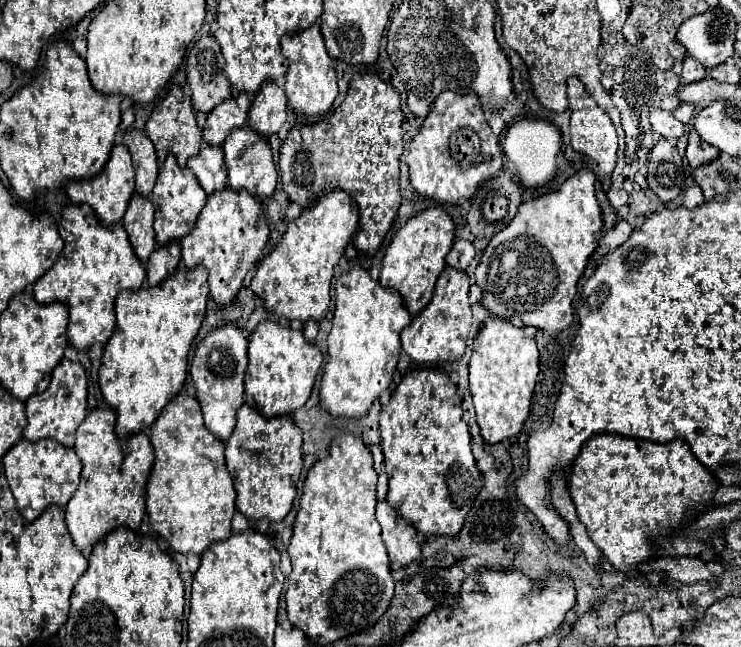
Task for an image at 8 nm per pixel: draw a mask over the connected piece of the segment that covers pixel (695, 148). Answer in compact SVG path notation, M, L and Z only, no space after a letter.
M695 130L689 132L689 142L687 142L685 156L687 156L691 168L699 168L701 164L707 164L709 160L715 160L717 154L719 154L719 150L713 148L711 144L703 142L701 136Z

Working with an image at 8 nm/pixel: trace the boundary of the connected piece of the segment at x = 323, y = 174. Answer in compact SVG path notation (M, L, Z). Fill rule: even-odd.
M361 74L351 78L343 104L331 116L307 126L295 124L281 144L281 184L289 198L301 206L309 206L317 200L319 194L323 194L329 188L343 188L345 192L349 192L349 196L353 196L353 200L359 206L359 228L353 238L353 244L357 250L369 256L373 256L379 250L401 204L399 156L403 152L403 118L405 116L401 112L401 94L391 86L391 82L381 80L377 74ZM307 188L311 188L313 194L301 196L299 192Z

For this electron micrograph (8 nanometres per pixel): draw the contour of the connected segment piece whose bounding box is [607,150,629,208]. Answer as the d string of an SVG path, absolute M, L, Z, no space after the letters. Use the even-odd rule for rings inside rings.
M621 150L617 152L617 166L615 166L615 172L613 172L613 182L611 182L611 188L609 188L609 192L607 192L607 198L609 198L609 202L611 202L611 206L613 208L621 208L621 206L625 206L627 204L627 192L623 190L623 174L621 174L621 170L623 170L623 158L621 158Z

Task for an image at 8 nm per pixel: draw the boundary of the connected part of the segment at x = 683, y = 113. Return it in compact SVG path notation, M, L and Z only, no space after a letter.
M681 104L679 108L675 108L673 110L673 116L677 118L677 120L681 120L683 124L687 124L691 118L693 118L693 104Z

